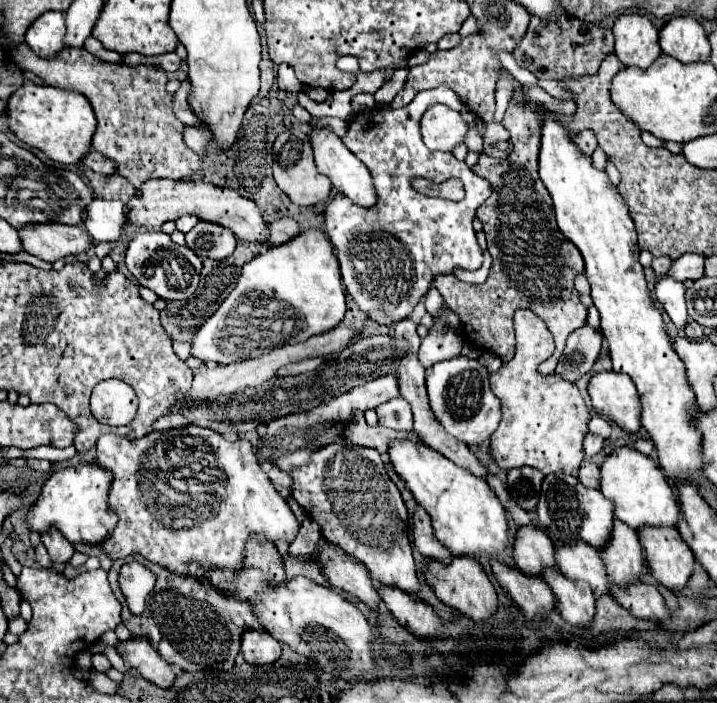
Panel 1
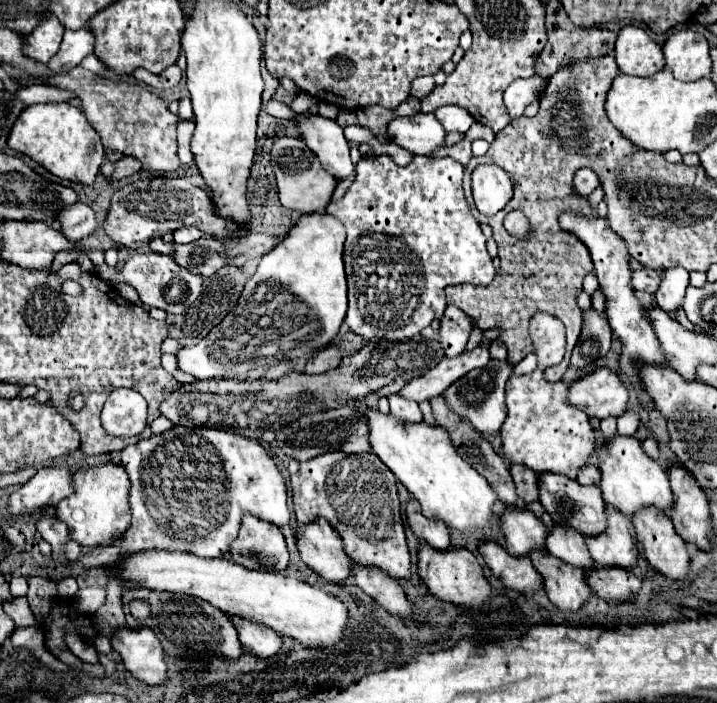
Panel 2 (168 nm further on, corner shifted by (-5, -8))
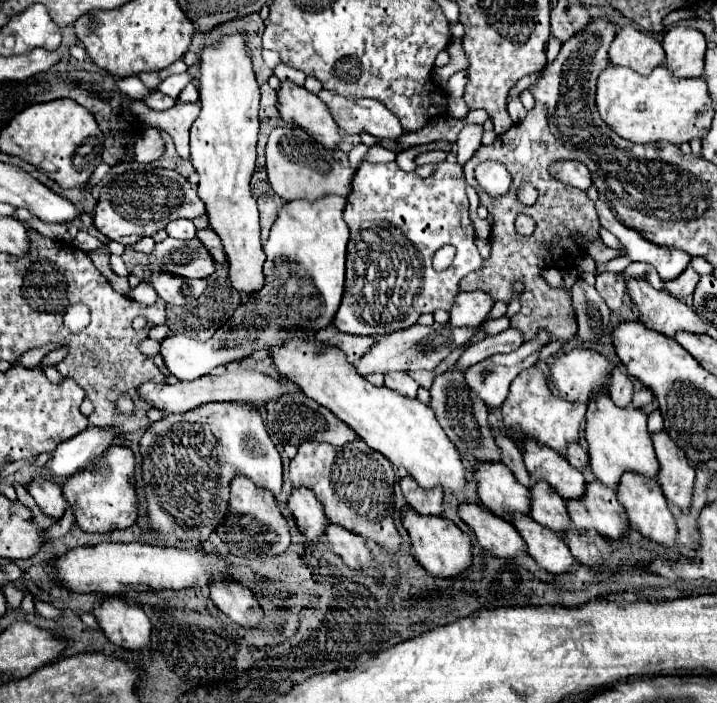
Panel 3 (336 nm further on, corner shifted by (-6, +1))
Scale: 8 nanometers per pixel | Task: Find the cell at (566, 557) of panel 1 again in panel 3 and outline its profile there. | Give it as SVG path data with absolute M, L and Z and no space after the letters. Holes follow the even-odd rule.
M547 481L533 483L529 487L529 499L531 499L529 515L543 527L549 527L557 533L565 533L567 529L573 527L571 519L567 515L563 497L559 497L555 493L555 489L551 489L551 485L547 485Z

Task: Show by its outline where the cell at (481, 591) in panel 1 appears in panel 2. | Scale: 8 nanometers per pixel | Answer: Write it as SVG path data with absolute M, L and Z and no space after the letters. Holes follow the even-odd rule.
M420 544L418 574L436 598L450 602L454 606L480 608L492 596L492 586L484 578L482 566L478 564L476 556L472 552L468 552L466 548L450 548L450 550L446 550L446 554L434 554L434 550Z

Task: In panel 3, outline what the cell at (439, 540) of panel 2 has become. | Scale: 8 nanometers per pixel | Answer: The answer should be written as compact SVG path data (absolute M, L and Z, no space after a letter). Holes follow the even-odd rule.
M405 475L401 479L401 489L407 499L407 505L413 507L421 515L441 515L441 503L443 503L443 489L423 489L417 485L417 481L411 475Z

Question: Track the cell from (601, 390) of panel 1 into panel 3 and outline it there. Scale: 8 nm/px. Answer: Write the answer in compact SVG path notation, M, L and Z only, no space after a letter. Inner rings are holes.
M571 349L553 359L547 385L553 395L567 401L589 401L593 391L605 391L613 365L597 351Z

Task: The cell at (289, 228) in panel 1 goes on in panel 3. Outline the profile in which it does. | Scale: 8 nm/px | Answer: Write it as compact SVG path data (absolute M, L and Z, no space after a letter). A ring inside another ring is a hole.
M199 229L197 231L197 239L209 249L209 253L211 253L211 257L213 257L215 263L219 263L219 265L225 265L227 263L227 257L223 253L221 241L219 241L219 237L217 237L215 231L211 231L211 229Z

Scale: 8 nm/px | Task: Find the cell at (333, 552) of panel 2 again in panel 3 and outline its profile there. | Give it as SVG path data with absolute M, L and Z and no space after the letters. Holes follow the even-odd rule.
M293 489L287 501L287 507L291 509L297 527L303 535L307 535L309 539L319 539L325 535L325 527L327 527L327 517L323 513L323 507L319 505L317 497L305 489Z

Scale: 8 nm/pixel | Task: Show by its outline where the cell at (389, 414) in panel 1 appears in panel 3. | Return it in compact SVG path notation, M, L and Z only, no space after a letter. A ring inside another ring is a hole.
M403 371L385 373L385 385L387 385L389 389L405 395L405 397L411 397L411 399L415 399L417 389L419 389L419 385L415 383L415 379L411 379L411 377L409 377L407 373L403 373Z

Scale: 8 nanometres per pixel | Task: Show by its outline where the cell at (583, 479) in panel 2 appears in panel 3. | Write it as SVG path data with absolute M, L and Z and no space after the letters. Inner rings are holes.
M571 443L571 445L567 445L567 455L565 455L565 459L567 459L573 467L577 467L577 469L589 463L589 455L581 449L579 443Z

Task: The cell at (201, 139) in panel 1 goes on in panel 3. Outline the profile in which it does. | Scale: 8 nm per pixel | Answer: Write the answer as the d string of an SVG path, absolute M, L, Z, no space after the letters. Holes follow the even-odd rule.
M129 101L129 109L143 123L169 133L177 147L177 153L183 159L189 157L189 129L201 111L197 103L195 105L193 103L177 103L171 109L153 111L143 101Z

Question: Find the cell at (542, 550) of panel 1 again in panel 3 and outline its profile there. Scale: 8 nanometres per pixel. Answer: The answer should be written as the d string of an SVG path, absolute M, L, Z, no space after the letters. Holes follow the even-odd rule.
M475 463L477 495L483 507L511 521L511 513L529 513L529 491L515 481L515 475L503 463Z

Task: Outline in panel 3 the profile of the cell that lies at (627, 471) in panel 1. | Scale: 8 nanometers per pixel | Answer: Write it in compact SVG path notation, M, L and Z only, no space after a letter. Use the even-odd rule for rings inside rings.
M593 393L587 401L587 413L585 413L585 439L589 443L589 463L593 469L595 479L609 487L617 487L619 479L625 471L635 471L647 477L657 477L659 463L653 453L651 435L647 431L647 415L637 409L635 405L617 407L609 393Z

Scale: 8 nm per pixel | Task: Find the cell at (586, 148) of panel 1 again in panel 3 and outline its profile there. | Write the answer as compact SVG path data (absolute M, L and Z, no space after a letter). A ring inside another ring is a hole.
M555 161L555 163L551 163L549 173L551 173L551 177L555 177L557 181L561 181L565 185L571 185L571 187L577 187L583 191L587 191L591 187L589 169L579 161Z

